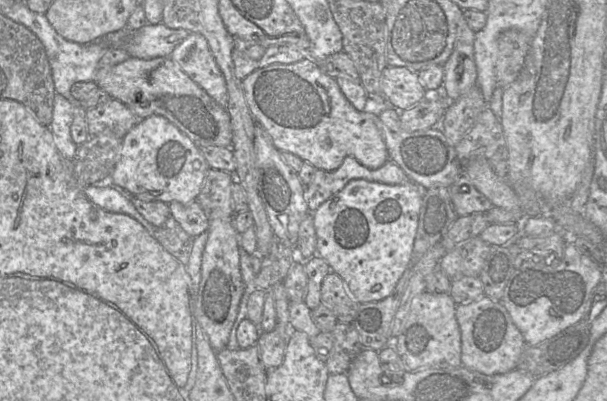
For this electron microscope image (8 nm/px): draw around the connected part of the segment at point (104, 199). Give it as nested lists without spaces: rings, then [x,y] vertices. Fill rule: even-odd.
[[[89,185],[83,189],[83,192],[90,201],[106,211],[126,214],[140,224],[146,221],[136,210],[127,194],[113,185]]]

